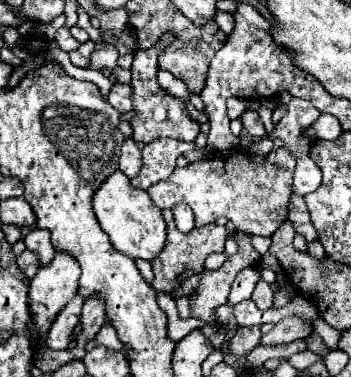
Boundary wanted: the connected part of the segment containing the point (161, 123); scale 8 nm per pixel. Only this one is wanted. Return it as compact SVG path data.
M171 33L163 35L163 39L147 49L147 51L137 51L135 59L133 59L133 79L131 79L131 87L133 87L133 111L135 117L129 119L131 127L133 127L133 139L139 145L147 145L159 137L171 137L171 139L179 139L179 141L187 141L193 143L195 137L199 135L199 123L195 119L191 119L187 103L183 99L177 99L173 95L169 95L167 91L163 91L157 83L157 55L159 51L165 47L165 43L169 43L169 39L173 39Z

